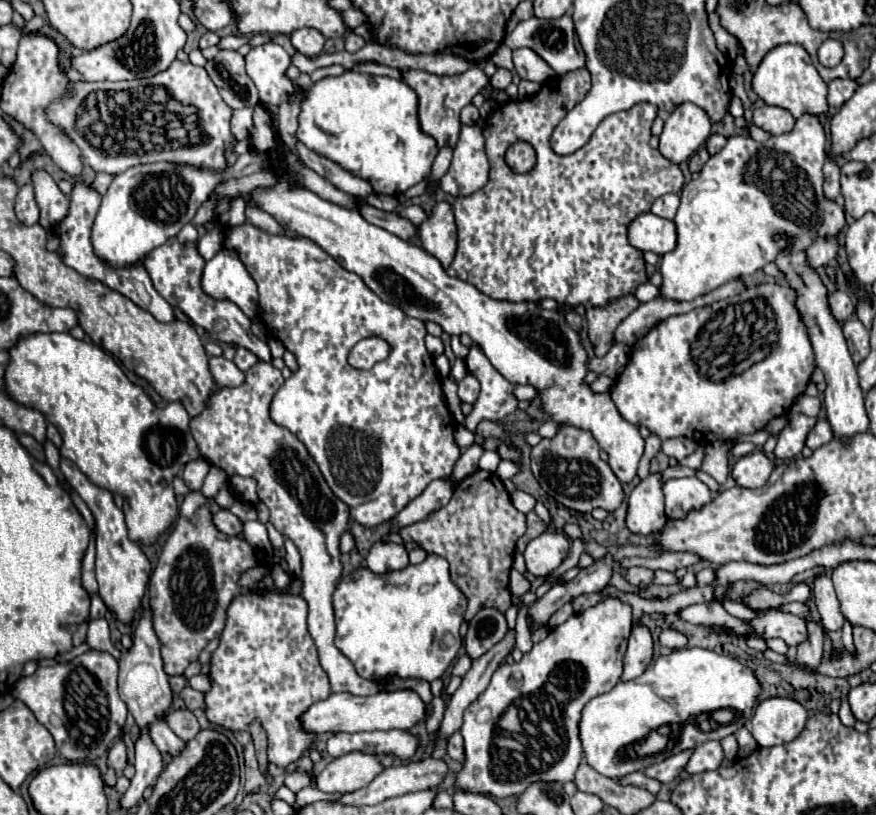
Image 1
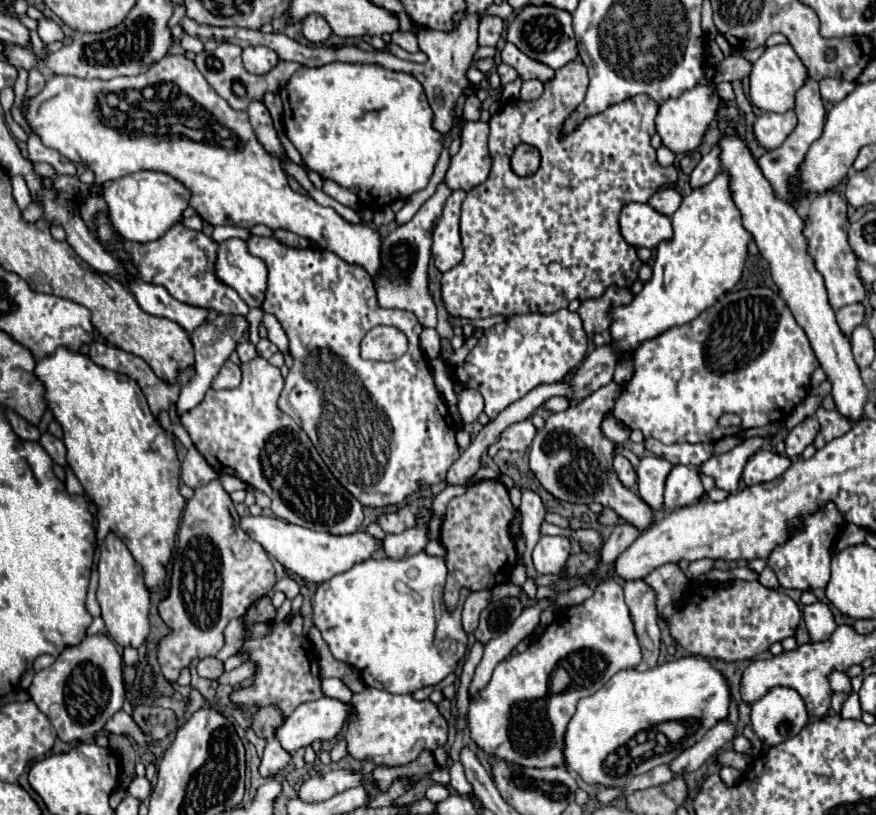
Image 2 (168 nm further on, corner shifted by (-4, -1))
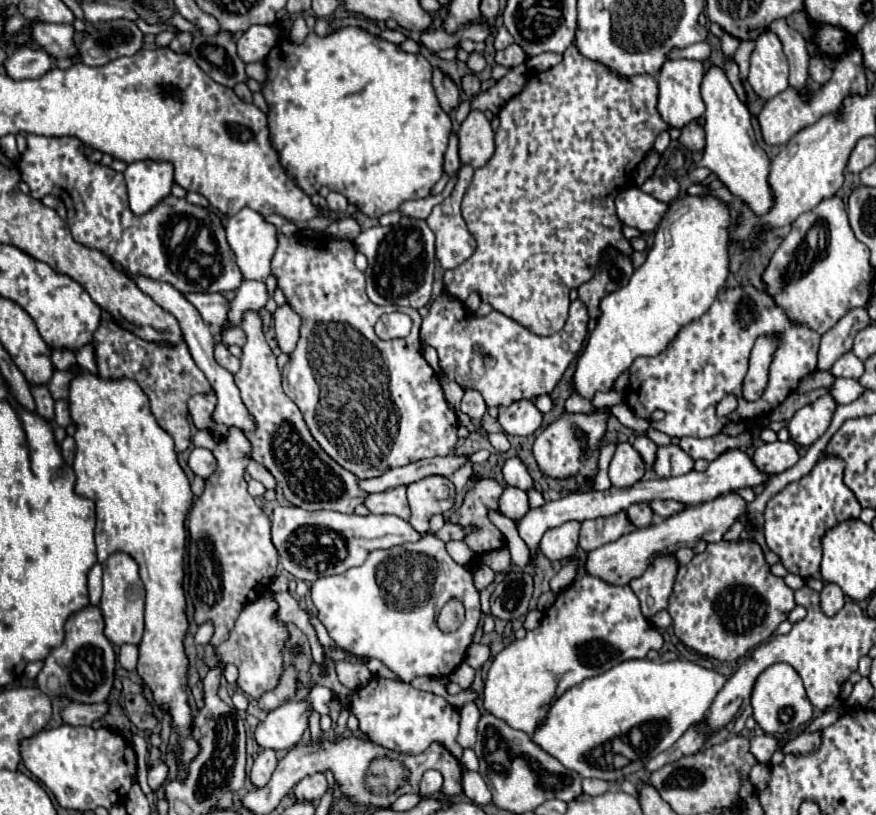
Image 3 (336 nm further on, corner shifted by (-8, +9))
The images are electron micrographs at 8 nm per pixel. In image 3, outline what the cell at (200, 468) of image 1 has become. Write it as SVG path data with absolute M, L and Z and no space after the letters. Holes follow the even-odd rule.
M194 447L190 451L190 457L188 457L188 467L192 469L194 475L206 479L212 475L212 471L216 469L216 459L212 455L210 449L204 449L204 447Z

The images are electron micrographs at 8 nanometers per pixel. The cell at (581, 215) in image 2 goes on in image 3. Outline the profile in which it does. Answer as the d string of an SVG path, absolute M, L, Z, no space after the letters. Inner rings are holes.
M574 45L564 51L562 63L558 63L556 67L552 67L548 71L530 75L526 87L518 95L514 95L502 107L502 111L498 113L500 115L500 127L494 133L494 143L496 143L494 157L484 167L474 171L474 179L472 179L472 183L466 189L466 195L462 199L462 215L464 215L464 221L468 225L468 231L478 241L478 247L476 247L476 251L470 259L466 259L456 269L448 269L444 273L444 293L456 297L460 301L466 301L470 293L478 293L484 303L490 303L496 311L516 319L518 323L522 323L524 327L528 327L536 335L554 335L554 333L558 333L564 327L566 317L568 317L570 289L578 289L582 283L592 279L592 275L596 273L596 265L602 257L602 251L606 247L616 247L620 253L624 253L628 257L634 253L630 241L624 239L624 235L622 235L622 223L616 217L614 199L616 199L620 189L634 183L632 179L634 179L636 167L644 161L648 151L654 147L656 135L662 129L668 127L656 111L656 101L658 101L658 83L656 83L654 77L636 75L636 77L626 79L626 77L612 75L612 71L608 71L604 65L582 57Z

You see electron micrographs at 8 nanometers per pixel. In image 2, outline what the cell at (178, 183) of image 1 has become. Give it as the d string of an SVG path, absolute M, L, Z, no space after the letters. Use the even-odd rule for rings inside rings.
M138 171L116 179L106 191L104 199L110 209L110 221L122 239L128 241L154 241L162 237L176 221L182 219L182 211L188 207L190 193L174 177L158 171Z

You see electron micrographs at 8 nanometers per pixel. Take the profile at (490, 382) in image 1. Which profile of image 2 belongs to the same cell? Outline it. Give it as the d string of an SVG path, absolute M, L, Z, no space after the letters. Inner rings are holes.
M560 309L552 315L514 315L490 329L476 331L470 339L466 339L466 351L462 351L460 355L452 355L450 339L442 337L440 343L440 355L444 357L450 377L464 389L480 391L486 403L484 413L494 419L500 411L504 411L510 403L522 399L536 385L562 381L566 373L578 367L584 359L588 337L582 329L580 315L570 313L568 309Z

